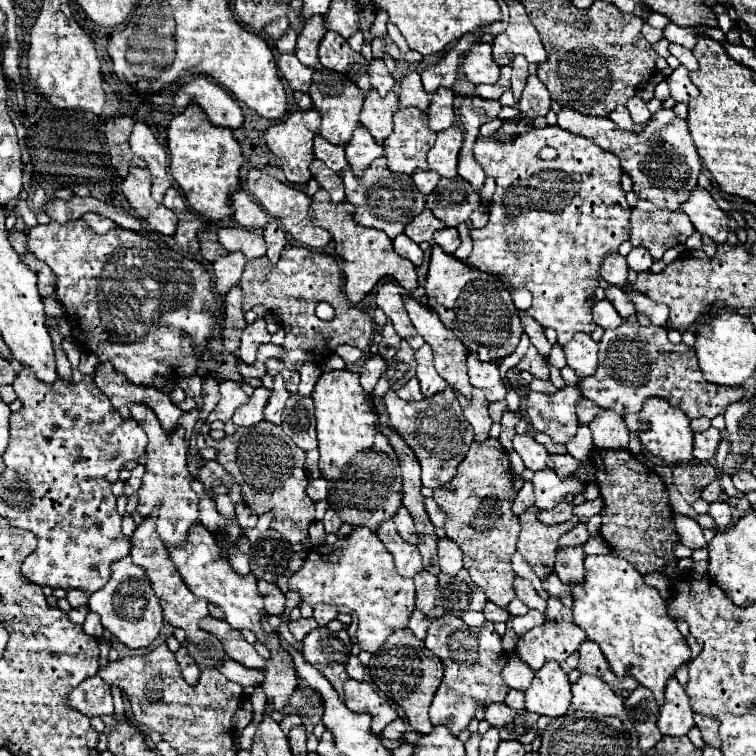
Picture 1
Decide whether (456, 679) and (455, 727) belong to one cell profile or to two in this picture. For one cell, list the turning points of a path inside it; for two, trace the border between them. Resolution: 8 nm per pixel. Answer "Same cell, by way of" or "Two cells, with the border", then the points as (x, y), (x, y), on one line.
Same cell, by way of (459, 703)

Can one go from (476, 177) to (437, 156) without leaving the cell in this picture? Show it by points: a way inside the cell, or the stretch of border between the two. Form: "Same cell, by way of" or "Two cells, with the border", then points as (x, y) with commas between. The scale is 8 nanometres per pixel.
Two cells, with the border (457, 176), (457, 162), (459, 159), (460, 149), (462, 148), (464, 142), (464, 133)

